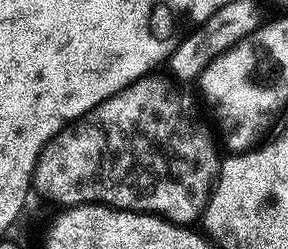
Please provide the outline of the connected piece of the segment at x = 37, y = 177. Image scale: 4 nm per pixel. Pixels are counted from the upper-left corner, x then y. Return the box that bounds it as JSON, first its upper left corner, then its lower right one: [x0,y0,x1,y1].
[32,74,222,226]

